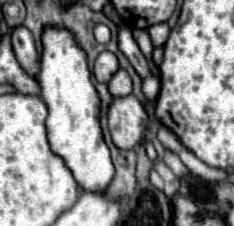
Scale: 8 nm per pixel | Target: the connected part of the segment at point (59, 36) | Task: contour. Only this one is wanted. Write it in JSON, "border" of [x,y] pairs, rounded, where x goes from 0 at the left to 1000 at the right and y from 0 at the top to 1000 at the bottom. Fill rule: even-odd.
{"border":[[[201,128],[184,146],[184,252],[167,367],[184,394],[184,447],[209,473],[201,580],[209,642],[235,686],[252,686],[321,801],[363,845],[449,854],[491,783],[491,730],[474,677],[440,624],[432,588],[432,447],[389,367],[389,323],[372,305],[372,261],[355,217],[312,181],[295,137]]]}

